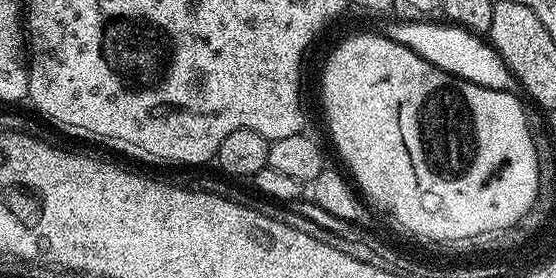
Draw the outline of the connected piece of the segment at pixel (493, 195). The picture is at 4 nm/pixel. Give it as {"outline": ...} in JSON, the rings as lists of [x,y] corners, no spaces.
{"outline":[[[361,32],[358,36],[349,36],[333,53],[329,56],[329,61],[325,64],[325,69],[321,72],[321,100],[325,103],[325,116],[329,119],[329,132],[333,135],[333,144],[337,147],[337,152],[339,155],[345,159],[344,167],[347,169],[348,175],[352,176],[354,172],[357,172],[361,176],[361,182],[367,182],[368,185],[372,186],[373,190],[378,192],[378,195],[382,195],[386,203],[393,207],[393,212],[400,214],[407,218],[412,225],[419,226],[420,229],[427,230],[429,236],[462,236],[466,232],[471,232],[473,230],[484,230],[494,227],[502,227],[508,224],[509,221],[513,221],[520,216],[521,212],[525,211],[525,208],[529,207],[529,202],[533,198],[533,192],[539,186],[539,166],[537,165],[537,150],[536,146],[533,145],[533,135],[532,133],[523,134],[519,130],[513,131],[511,136],[511,126],[519,126],[524,123],[524,110],[526,105],[524,103],[517,104],[517,96],[511,92],[500,92],[499,90],[481,88],[477,85],[471,83],[470,81],[454,79],[454,76],[450,73],[438,71],[438,68],[427,62],[419,54],[413,53],[407,48],[407,46],[400,45],[399,42],[391,41],[384,34],[378,34],[377,32]]]}

